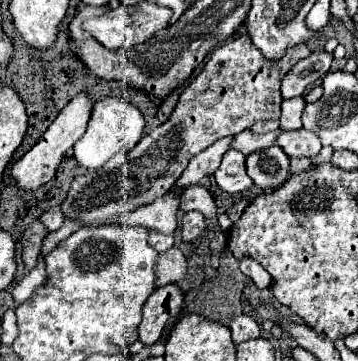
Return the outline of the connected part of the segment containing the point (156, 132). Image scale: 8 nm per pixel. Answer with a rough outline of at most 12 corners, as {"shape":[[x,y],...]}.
{"shape":[[306,44],[268,62],[216,48],[166,124],[76,176],[60,206],[114,224],[164,196],[216,140],[278,120]]}

